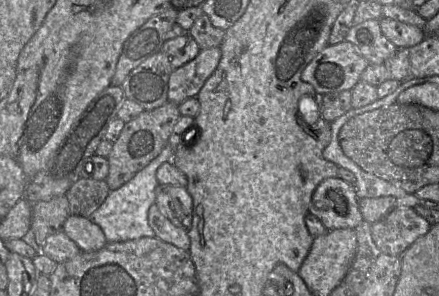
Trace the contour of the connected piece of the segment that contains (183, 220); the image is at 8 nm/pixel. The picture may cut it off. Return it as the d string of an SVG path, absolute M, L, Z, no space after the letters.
M158 184L155 195L159 211L175 226L188 231L192 225L193 200L187 189Z

